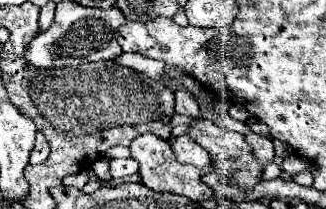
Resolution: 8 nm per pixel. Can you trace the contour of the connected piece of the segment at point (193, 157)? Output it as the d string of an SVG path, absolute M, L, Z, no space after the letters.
M183 134L183 136L177 136L171 140L173 144L173 150L175 150L175 156L181 164L193 164L197 166L203 174L211 172L213 166L211 166L211 156L207 154L207 150L203 150L193 138L189 138L189 134Z

